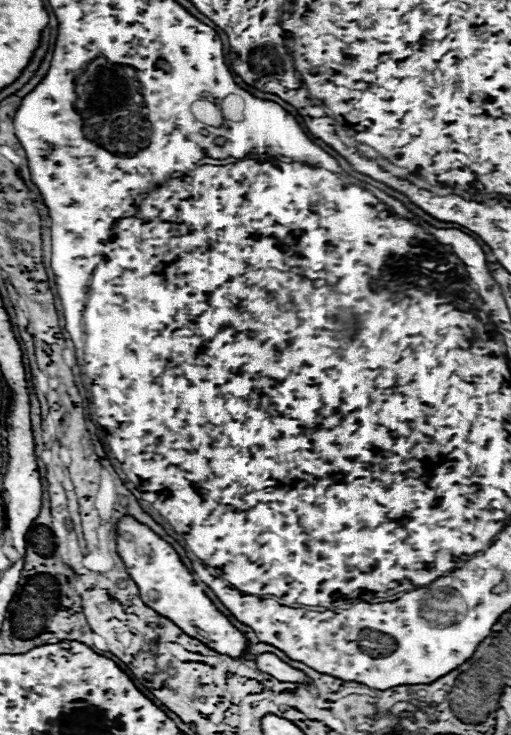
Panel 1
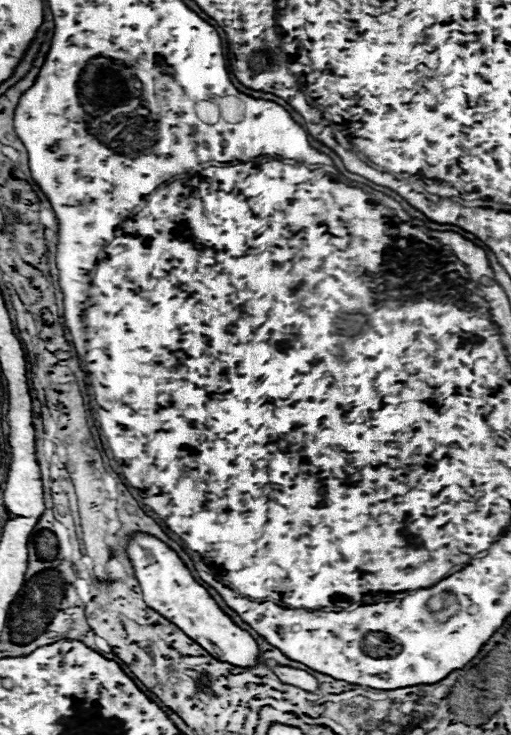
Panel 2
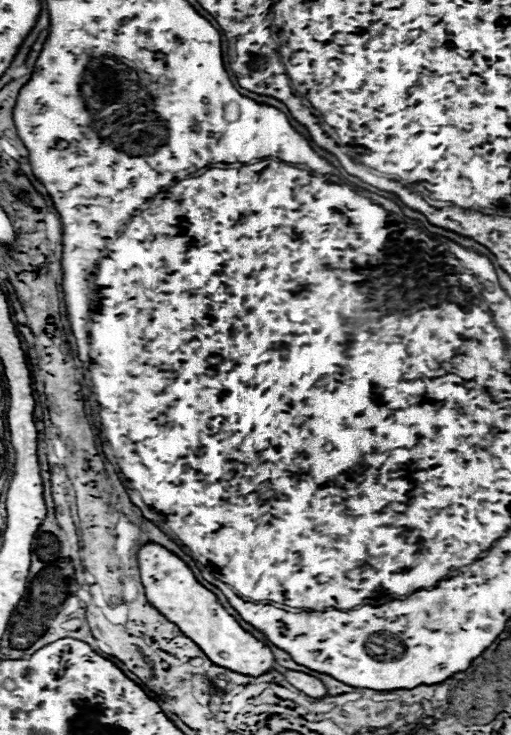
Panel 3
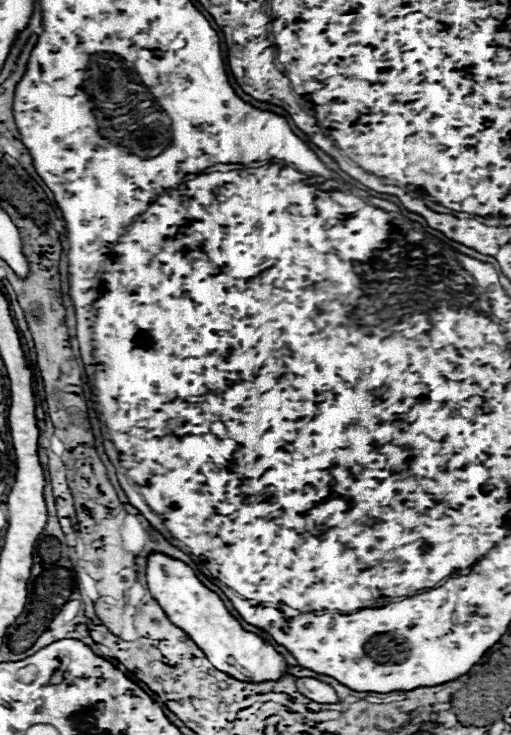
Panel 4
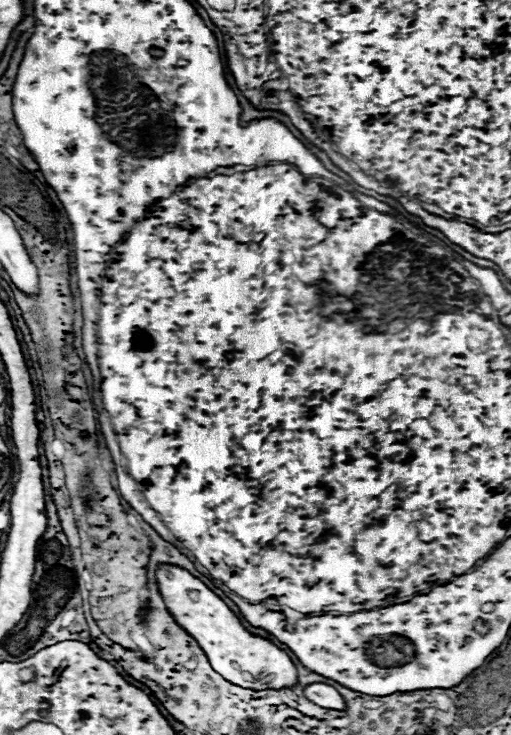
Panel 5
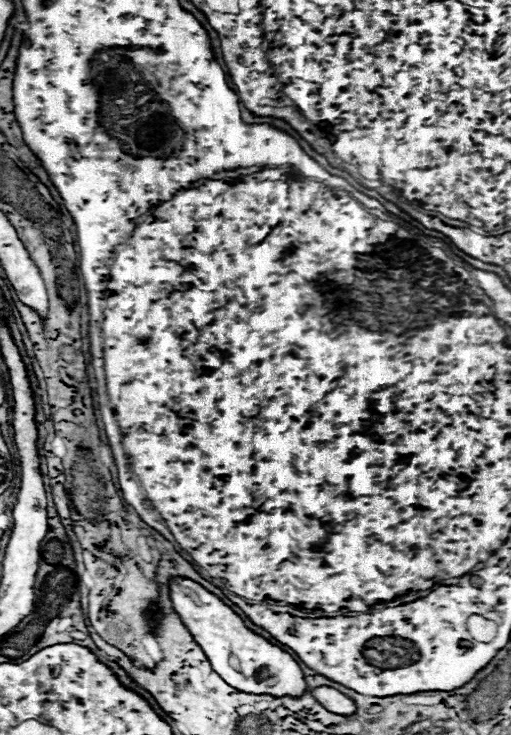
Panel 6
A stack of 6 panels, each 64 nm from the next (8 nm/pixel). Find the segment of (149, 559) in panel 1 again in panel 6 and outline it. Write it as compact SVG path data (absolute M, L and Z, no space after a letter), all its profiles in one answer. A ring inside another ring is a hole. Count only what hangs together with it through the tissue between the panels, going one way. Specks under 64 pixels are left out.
M186 578L172 580L170 594L176 614L184 618L184 626L188 626L190 634L204 650L212 670L216 670L216 674L220 674L220 678L224 678L224 682L228 682L232 688L246 694L270 694L274 698L300 698L308 690L298 662L288 652L248 630L244 620L218 596Z

